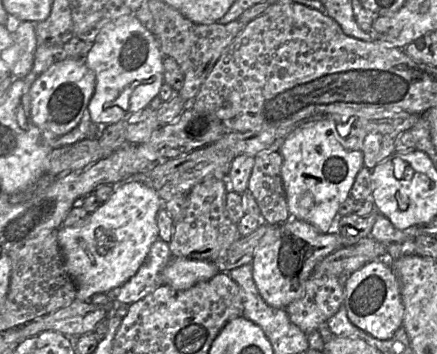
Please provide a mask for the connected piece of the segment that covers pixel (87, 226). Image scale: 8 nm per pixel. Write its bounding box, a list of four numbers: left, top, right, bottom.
[58,180,163,301]

